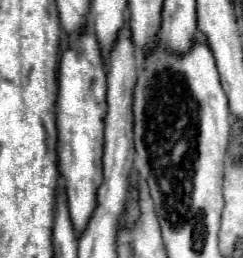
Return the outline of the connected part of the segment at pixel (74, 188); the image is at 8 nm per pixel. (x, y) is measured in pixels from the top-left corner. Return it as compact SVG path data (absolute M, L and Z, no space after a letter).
M93 28L71 38L69 50L61 56L57 96L57 168L63 180L65 198L73 228L81 234L97 206L97 188L103 180L103 128L105 128L105 58L99 52Z

